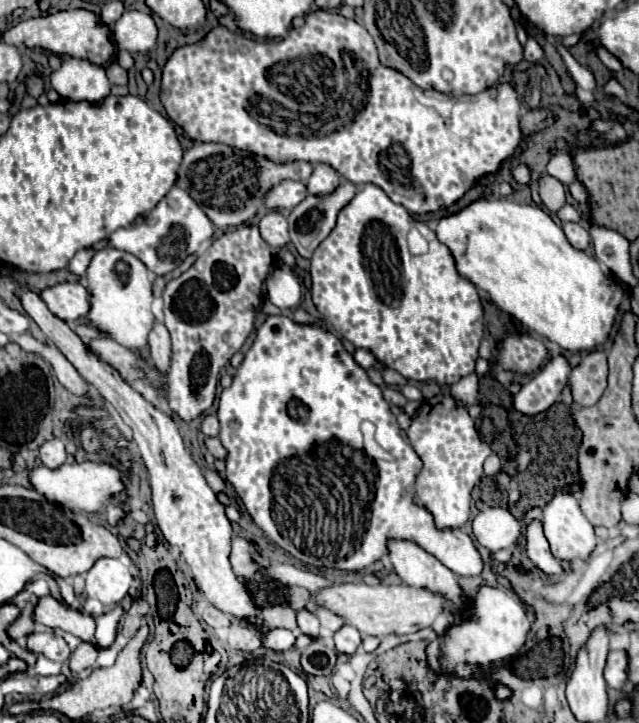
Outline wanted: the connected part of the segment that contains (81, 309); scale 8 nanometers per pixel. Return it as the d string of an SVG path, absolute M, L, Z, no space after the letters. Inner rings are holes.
M59 283L37 293L49 311L63 321L77 321L89 311L89 295L81 283Z

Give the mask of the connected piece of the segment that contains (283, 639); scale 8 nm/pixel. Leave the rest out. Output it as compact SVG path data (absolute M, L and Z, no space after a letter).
M267 629L265 633L259 633L261 643L271 651L289 651L295 645L295 635L289 629Z

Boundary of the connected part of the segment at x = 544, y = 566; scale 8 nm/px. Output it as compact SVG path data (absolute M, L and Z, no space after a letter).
M541 519L529 521L527 531L525 531L525 539L527 539L527 545L525 545L527 555L533 561L533 565L547 575L545 581L549 583L549 581L561 579L563 567L559 565L559 561L549 551L549 543L543 535L543 521Z

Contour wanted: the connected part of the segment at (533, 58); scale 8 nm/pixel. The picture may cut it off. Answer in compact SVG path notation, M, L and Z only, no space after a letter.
M529 37L527 43L525 43L525 59L527 59L529 63L537 63L541 57L543 57L541 45L539 45L533 37Z

